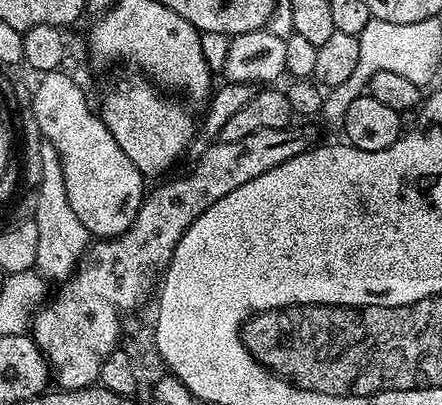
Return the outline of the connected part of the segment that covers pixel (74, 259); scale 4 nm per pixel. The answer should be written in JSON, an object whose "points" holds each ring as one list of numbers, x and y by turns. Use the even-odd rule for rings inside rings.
{"points":[[48,143,41,146,40,155,43,163,42,182,36,187,38,203,32,221,38,226,38,260,35,267,42,276,61,282,68,279,76,270,80,258,90,244,88,229,82,224,70,207,69,196,66,195,65,177,57,150]]}

